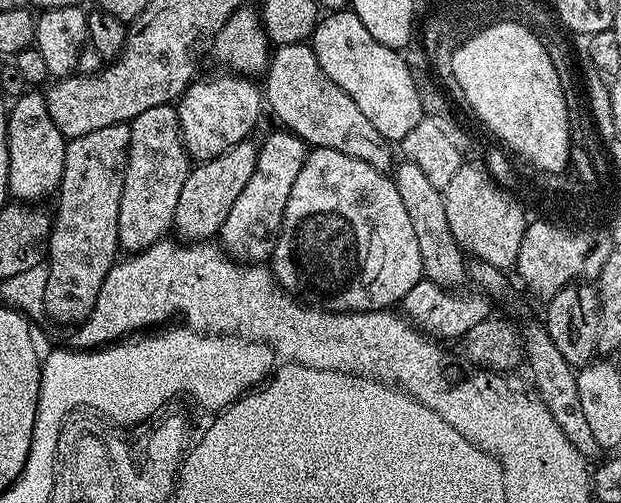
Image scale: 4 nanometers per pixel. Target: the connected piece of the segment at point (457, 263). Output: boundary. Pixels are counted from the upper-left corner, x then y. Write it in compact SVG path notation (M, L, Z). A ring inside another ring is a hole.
M400 160L394 166L394 181L398 188L398 197L402 199L406 213L410 216L410 225L414 228L414 236L418 239L418 252L422 252L423 277L434 284L449 288L460 288L469 281L467 274L466 252L454 240L454 232L450 232L450 220L446 220L446 204L443 189L430 184L418 164Z

